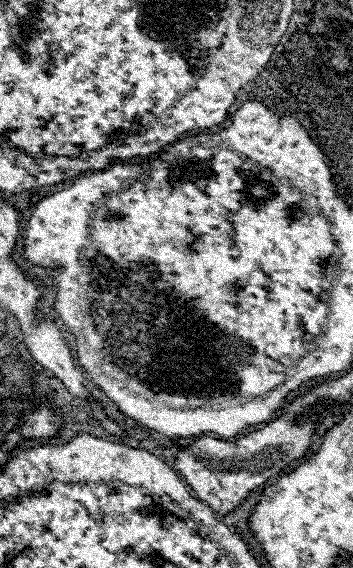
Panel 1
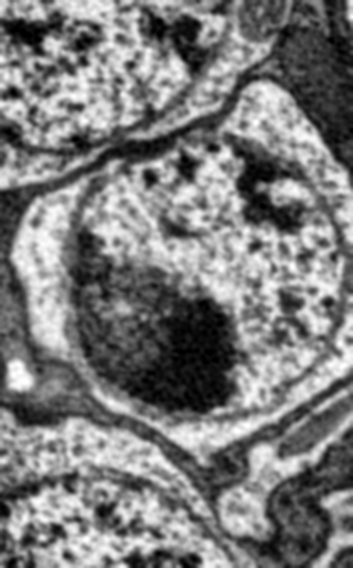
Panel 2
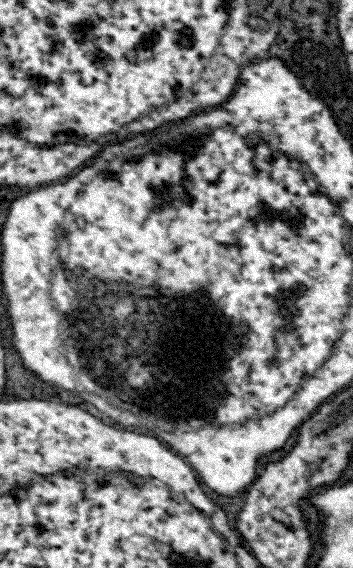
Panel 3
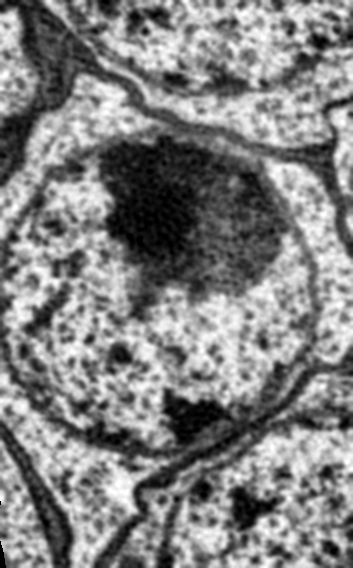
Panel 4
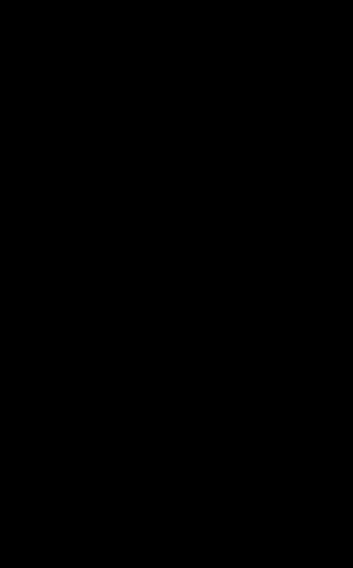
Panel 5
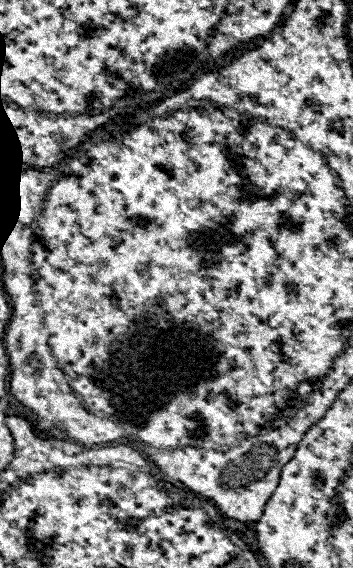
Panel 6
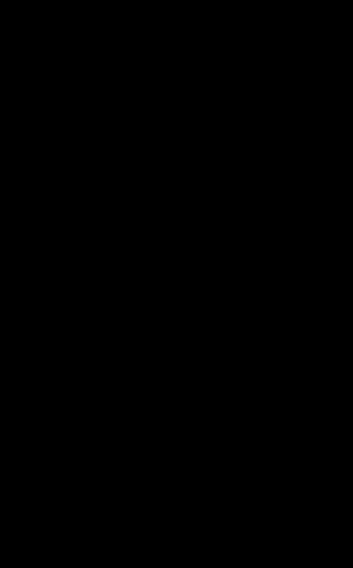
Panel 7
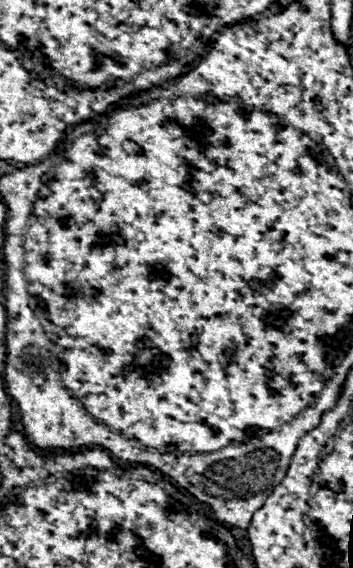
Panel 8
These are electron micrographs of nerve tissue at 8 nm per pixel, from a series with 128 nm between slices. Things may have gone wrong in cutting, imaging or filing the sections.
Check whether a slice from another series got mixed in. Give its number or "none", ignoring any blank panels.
none

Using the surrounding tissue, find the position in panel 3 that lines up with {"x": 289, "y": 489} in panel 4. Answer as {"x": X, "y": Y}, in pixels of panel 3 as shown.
{"x": 93, "y": 66}

